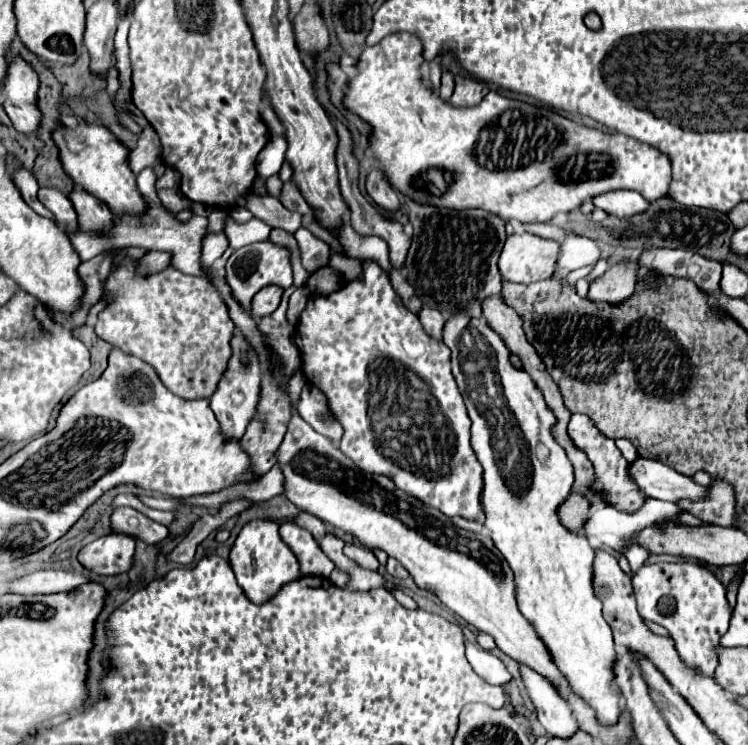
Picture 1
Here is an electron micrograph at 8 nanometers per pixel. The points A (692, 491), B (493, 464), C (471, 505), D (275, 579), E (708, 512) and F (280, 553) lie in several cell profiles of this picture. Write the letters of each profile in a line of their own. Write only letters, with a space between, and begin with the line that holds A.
A
B
C
D F
E

